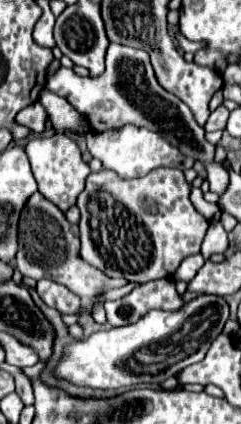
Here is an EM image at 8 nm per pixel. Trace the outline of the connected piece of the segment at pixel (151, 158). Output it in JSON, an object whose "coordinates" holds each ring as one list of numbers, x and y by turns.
{"coordinates":[[126,124,122,128,110,130,110,132,88,132,86,144,88,144,90,154,94,158,98,158,106,170,114,170,122,178,140,178,140,176,146,176,150,170,160,168,160,166,186,170,194,164,194,160,182,156,180,150,170,146,166,140,162,140,162,136,158,136,152,130,134,126,134,124]]}

